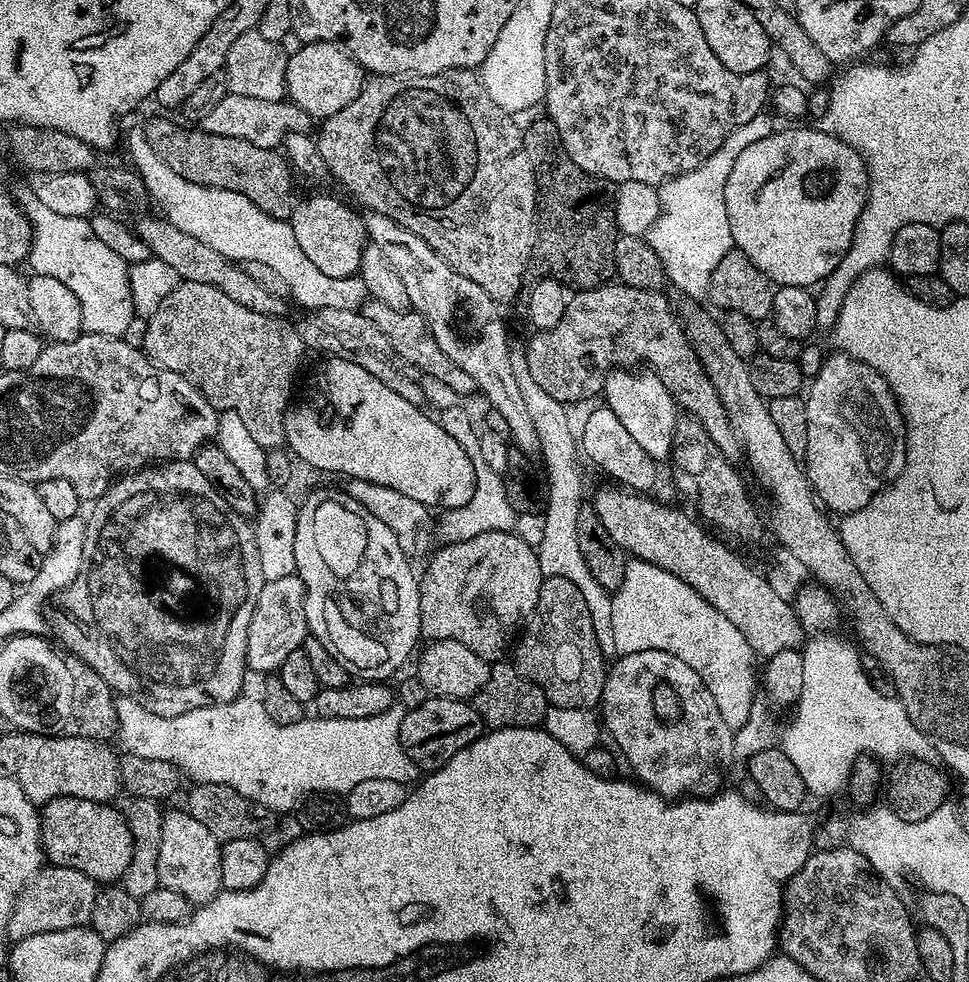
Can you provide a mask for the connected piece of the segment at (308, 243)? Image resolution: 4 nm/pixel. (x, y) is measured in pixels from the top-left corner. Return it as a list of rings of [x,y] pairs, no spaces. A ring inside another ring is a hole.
[[[308,196],[305,200],[297,199],[292,206],[290,223],[298,246],[302,246],[302,254],[330,278],[355,277],[360,271],[362,250],[369,243],[363,215],[348,204],[343,204],[336,196]]]

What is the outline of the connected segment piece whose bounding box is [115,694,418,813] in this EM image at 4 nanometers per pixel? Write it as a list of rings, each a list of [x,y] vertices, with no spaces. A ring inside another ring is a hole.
[[[241,694],[225,704],[211,704],[177,716],[155,716],[137,700],[120,696],[115,701],[118,740],[124,743],[123,751],[129,756],[170,762],[185,777],[193,776],[193,781],[230,786],[238,790],[238,794],[266,806],[273,813],[295,809],[313,794],[346,794],[354,790],[358,782],[366,782],[366,778],[391,778],[405,786],[417,783],[416,763],[408,757],[400,741],[400,727],[405,714],[403,705],[393,703],[390,710],[374,714],[374,718],[305,718],[293,724],[276,724],[270,714],[266,714],[263,699],[256,697],[255,700],[248,695]]]

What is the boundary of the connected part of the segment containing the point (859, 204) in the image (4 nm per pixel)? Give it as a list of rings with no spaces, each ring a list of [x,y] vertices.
[[[808,126],[808,128],[784,127],[788,128],[782,129],[781,132],[780,129],[773,130],[766,138],[758,138],[758,142],[750,142],[750,146],[746,146],[746,150],[742,150],[742,154],[738,154],[738,158],[734,162],[734,170],[730,170],[730,178],[726,178],[726,218],[730,218],[733,245],[739,252],[746,254],[746,258],[750,258],[750,262],[754,262],[754,266],[758,266],[758,270],[762,270],[762,274],[766,274],[773,285],[808,288],[813,286],[812,284],[819,285],[823,282],[835,270],[838,262],[842,262],[846,250],[850,250],[856,223],[868,201],[868,171],[858,150],[854,150],[836,136],[820,132],[814,126]]]

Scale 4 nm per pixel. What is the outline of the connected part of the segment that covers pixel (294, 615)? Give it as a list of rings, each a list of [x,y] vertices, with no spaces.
[[[295,574],[286,578],[265,580],[262,594],[258,594],[258,606],[254,606],[254,618],[250,618],[250,630],[246,636],[246,662],[248,672],[259,674],[279,673],[282,662],[302,647],[310,633],[306,622],[306,586]]]

